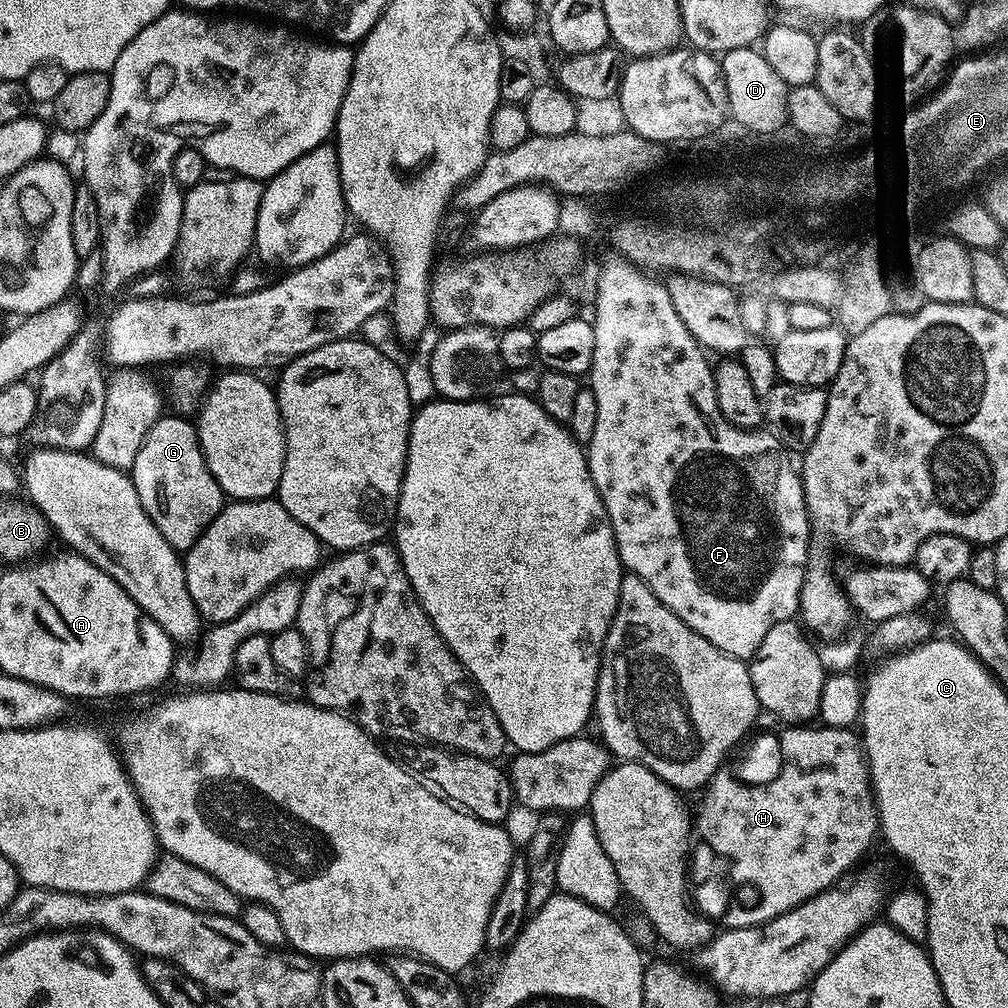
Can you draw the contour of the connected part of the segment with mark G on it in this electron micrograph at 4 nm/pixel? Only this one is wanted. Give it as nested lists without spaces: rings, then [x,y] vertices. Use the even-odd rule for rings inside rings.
[[[161,415],[146,434],[130,475],[146,514],[154,526],[158,526],[158,534],[162,534],[172,548],[183,554],[194,546],[194,542],[198,542],[198,538],[202,538],[206,526],[214,522],[224,507],[226,497],[206,466],[197,425],[193,421],[191,424],[183,415],[175,415]]]

